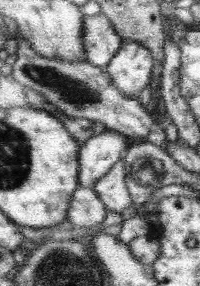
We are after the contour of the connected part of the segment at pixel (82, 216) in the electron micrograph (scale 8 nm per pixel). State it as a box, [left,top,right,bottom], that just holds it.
[68,184,108,230]

